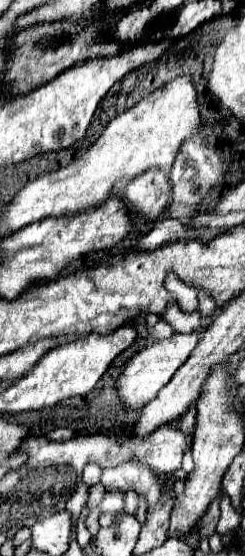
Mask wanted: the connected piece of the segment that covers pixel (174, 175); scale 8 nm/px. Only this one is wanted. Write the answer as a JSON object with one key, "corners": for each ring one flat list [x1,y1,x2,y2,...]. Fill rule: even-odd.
{"corners":[[186,139,176,155,176,161,170,169,170,181,172,181,172,201,168,207,168,217,178,219,180,223,184,223,184,227,188,229,188,237,200,243,208,243,214,237,222,235,226,229,212,229,212,227,194,227,192,217,198,215,198,205,202,203,202,199,210,193,212,187,216,187,220,181,224,179,224,161,220,151,210,151,208,143,198,143,192,139]]}

